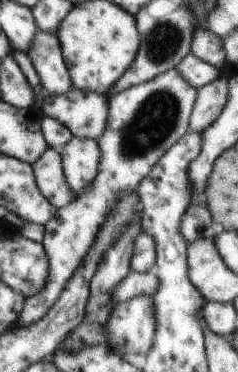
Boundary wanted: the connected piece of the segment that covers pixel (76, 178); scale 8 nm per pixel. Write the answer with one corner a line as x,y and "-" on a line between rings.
73,137
60,152
62,168
68,185
76,196
89,188
97,176
101,152
98,142

